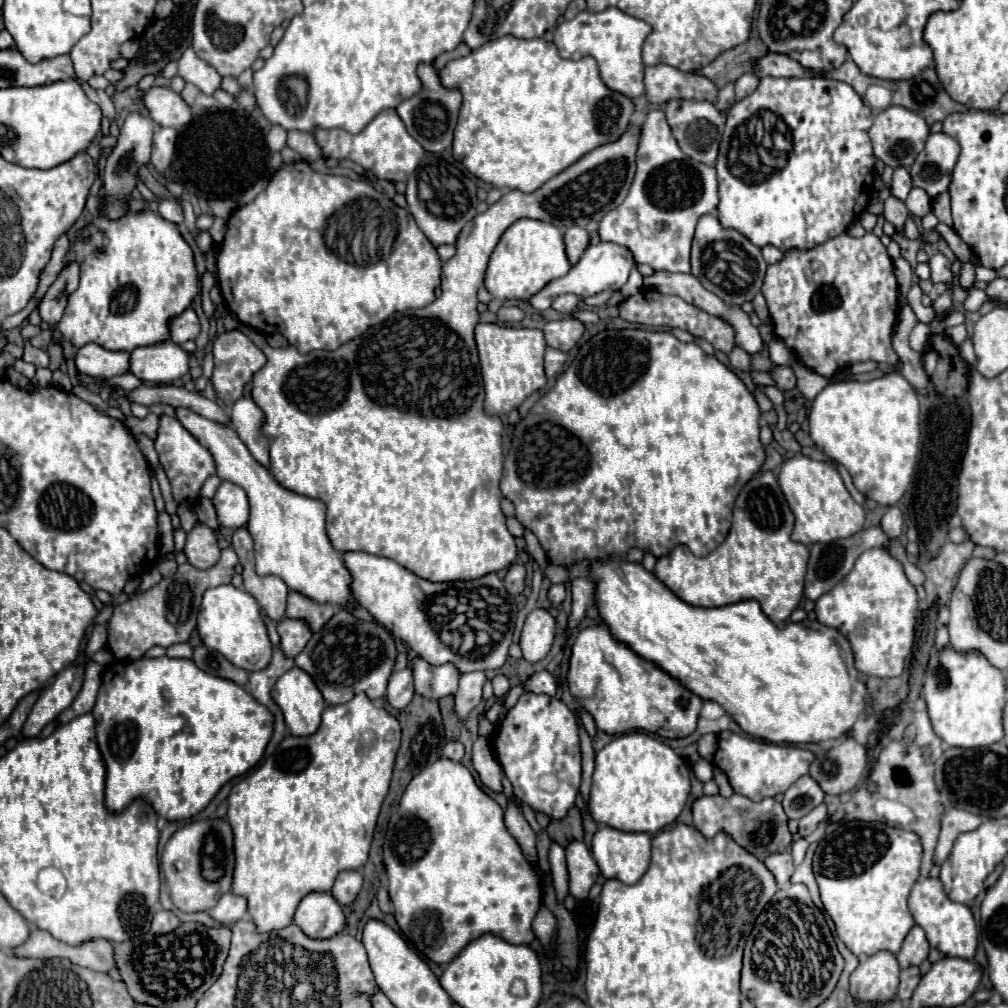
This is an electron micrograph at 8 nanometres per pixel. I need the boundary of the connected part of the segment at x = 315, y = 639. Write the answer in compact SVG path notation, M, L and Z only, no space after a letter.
M339 610L311 636L303 652L295 656L295 664L317 680L327 704L345 704L357 692L365 692L371 700L383 698L395 658L397 644L387 628L373 620L359 620L347 610Z

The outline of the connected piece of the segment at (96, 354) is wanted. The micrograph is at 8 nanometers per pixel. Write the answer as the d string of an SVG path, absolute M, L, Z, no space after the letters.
M87 344L77 350L77 370L87 376L113 378L129 372L129 352L111 352L97 344Z

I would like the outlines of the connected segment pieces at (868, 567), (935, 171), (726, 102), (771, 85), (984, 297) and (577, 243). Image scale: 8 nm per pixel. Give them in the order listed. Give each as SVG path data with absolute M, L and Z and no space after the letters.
M887 548L865 550L853 570L817 600L817 620L837 628L851 644L855 668L867 676L901 676L915 642L919 600L915 586L907 580L903 564Z
M939 132L929 134L925 148L919 152L911 166L911 178L917 188L923 188L931 198L947 192L951 184L951 172L959 158L959 144Z
M727 84L725 88L719 90L719 100L717 100L715 108L721 110L721 112L725 112L725 110L729 110L735 102L737 102L737 98L735 98L735 88L733 88L733 84Z
M765 76L761 78L759 88L739 100L729 112L727 112L727 124L723 132L723 140L719 146L719 158L717 158L717 180L719 180L719 206L717 206L717 218L725 228L737 228L743 236L747 236L753 244L763 248L765 244L773 244L781 248L783 252L789 248L815 248L817 244L827 242L833 236L843 234L855 220L861 218L865 212L871 192L873 192L873 164L875 164L875 154L869 138L869 128L873 124L873 114L871 110L863 104L861 96L845 82L833 80L833 78L773 78Z
M974 289L969 292L967 299L963 303L963 307L967 311L977 311L990 298L983 290Z
M569 226L563 234L563 240L565 240L565 250L567 250L569 262L577 264L577 260L589 246L589 234L581 226Z

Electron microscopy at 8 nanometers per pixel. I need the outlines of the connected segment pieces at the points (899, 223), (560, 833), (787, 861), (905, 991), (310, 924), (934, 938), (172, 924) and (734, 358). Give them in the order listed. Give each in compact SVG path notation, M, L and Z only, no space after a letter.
M889 196L889 198L883 202L883 214L885 214L885 220L891 222L891 224L895 224L895 226L897 226L897 232L901 232L905 220L907 220L907 216L909 216L909 210L905 208L905 204L903 204L899 198Z
M573 808L567 818L551 820L547 826L551 840L557 840L561 846L567 846L571 840L583 840L583 826L579 810Z
M779 852L779 854L771 854L765 858L765 866L773 872L773 876L777 878L779 886L785 886L793 874L793 860L789 852Z
M917 966L901 970L901 984L899 984L899 992L897 992L897 996L899 996L901 1000L909 1000L911 994L913 994L913 990L917 988L919 980L921 980L921 972L919 972Z
M331 892L305 894L293 920L311 938L333 938L345 926L345 914Z
M919 878L909 894L909 910L915 922L925 930L931 948L937 948L945 956L957 956L971 960L977 950L977 926L971 910L965 904L949 900L943 882L939 878Z
M159 910L159 912L155 914L153 922L151 922L151 930L153 930L155 934L171 932L173 928L177 928L177 924L181 924L181 922L179 922L179 918L177 918L173 912L169 912L169 910Z
M735 346L735 348L729 352L729 360L731 360L731 366L737 368L737 370L749 370L749 368L751 368L749 354L747 354L743 348L739 348L739 346Z

